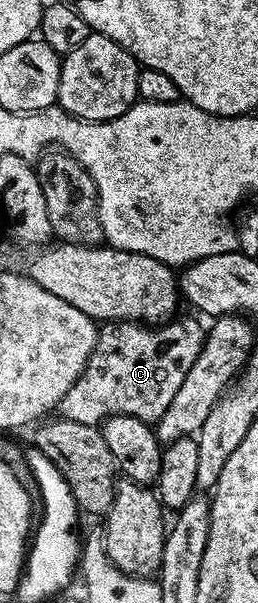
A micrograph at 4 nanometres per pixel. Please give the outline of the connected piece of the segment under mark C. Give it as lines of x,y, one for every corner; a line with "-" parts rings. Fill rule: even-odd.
174,317
164,324
106,322
97,343
75,384
63,396
60,417
100,427
111,416
135,416
156,424
167,412
175,392
183,388
187,372
199,360
207,337
206,327
193,318

